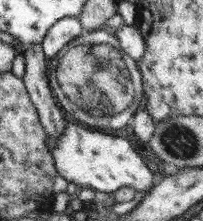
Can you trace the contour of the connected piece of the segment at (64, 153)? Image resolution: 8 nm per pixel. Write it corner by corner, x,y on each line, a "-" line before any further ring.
65,120
65,132
52,149
52,158
56,172
78,188
114,193
120,188
131,187
147,194
155,184
156,175
151,172
149,165
141,159
131,144
123,137
94,132
94,129

